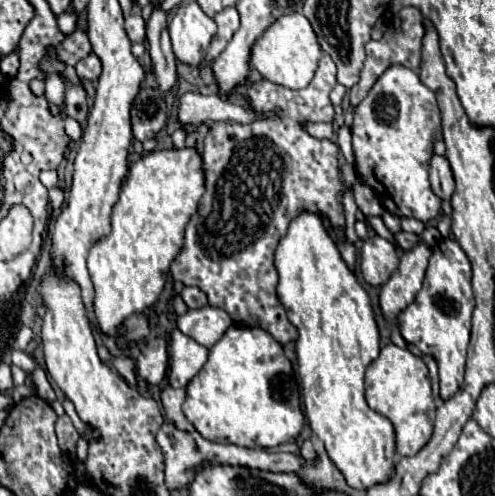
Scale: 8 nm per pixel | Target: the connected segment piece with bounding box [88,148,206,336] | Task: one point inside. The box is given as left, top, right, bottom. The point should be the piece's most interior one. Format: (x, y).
(128, 268)

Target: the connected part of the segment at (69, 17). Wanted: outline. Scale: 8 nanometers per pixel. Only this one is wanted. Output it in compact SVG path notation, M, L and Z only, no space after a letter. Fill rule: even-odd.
M62 12L62 14L58 16L58 26L60 26L60 30L62 30L64 34L74 32L74 30L76 30L76 26L78 26L78 14Z

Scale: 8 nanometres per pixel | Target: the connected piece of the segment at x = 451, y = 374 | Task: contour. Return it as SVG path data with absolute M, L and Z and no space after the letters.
M444 238L436 250L432 250L422 290L416 294L414 302L398 314L400 334L406 342L420 348L422 354L432 354L440 370L440 398L452 398L462 380L466 364L466 346L470 341L470 318L474 310L474 296L470 284L472 272L464 250L456 240Z

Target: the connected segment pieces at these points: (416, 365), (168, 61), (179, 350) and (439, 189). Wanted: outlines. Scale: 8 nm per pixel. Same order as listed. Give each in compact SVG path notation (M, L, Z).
M392 342L380 350L380 356L366 370L366 402L392 422L396 430L396 450L400 456L414 456L430 440L436 402L426 364L410 350L398 348Z
M152 6L152 14L146 20L148 30L148 48L152 64L158 78L158 88L166 94L176 84L176 56L170 46L170 36L166 30L168 14L162 14L158 6Z
M182 332L170 334L170 370L168 370L168 382L174 388L182 388L194 378L200 368L206 362L206 348L192 340L190 336L184 336Z
M432 156L430 184L432 184L432 190L438 198L442 198L442 200L452 198L452 194L454 194L454 176L452 176L452 170L450 170L450 164L446 162L446 158Z

